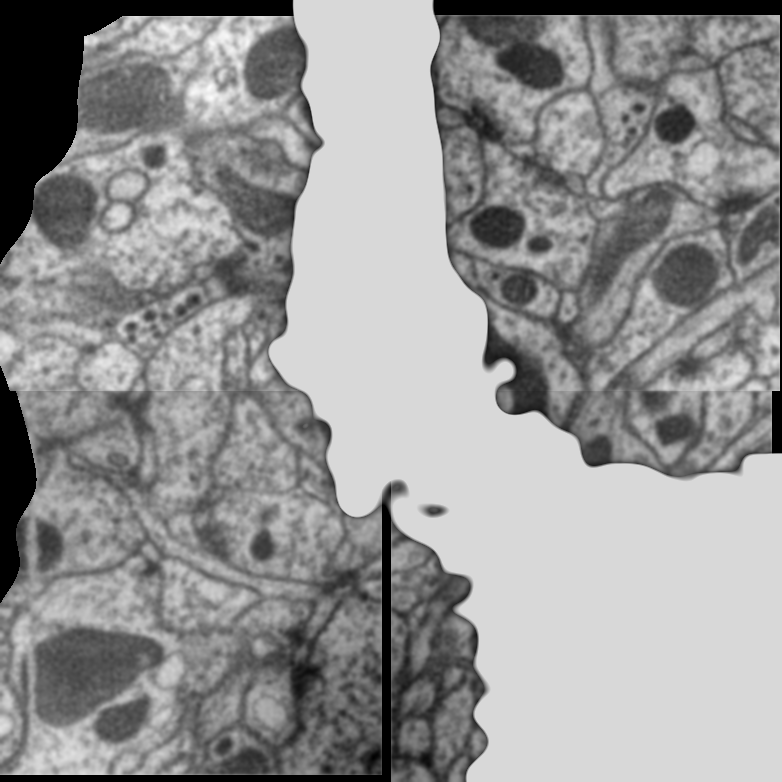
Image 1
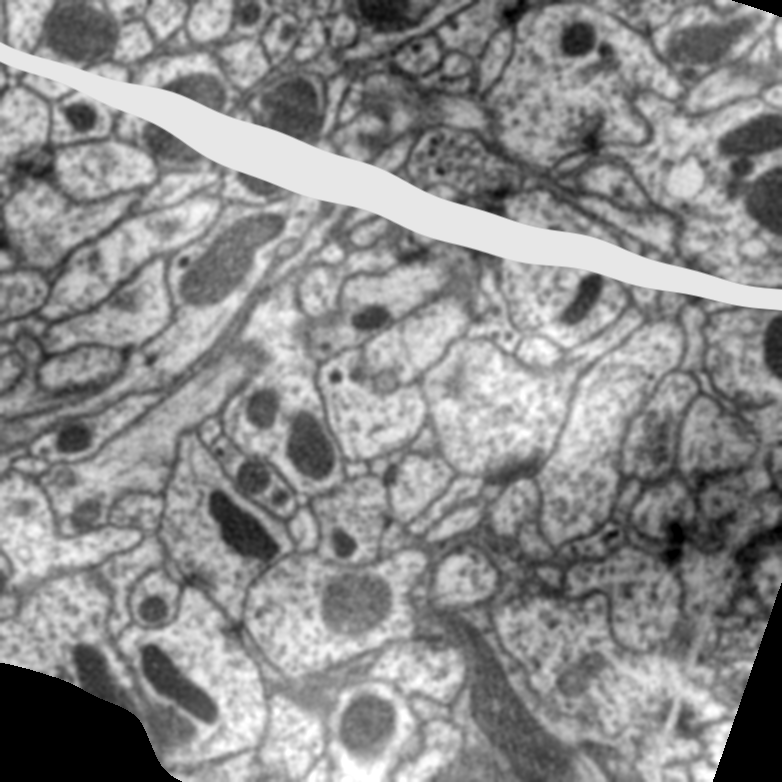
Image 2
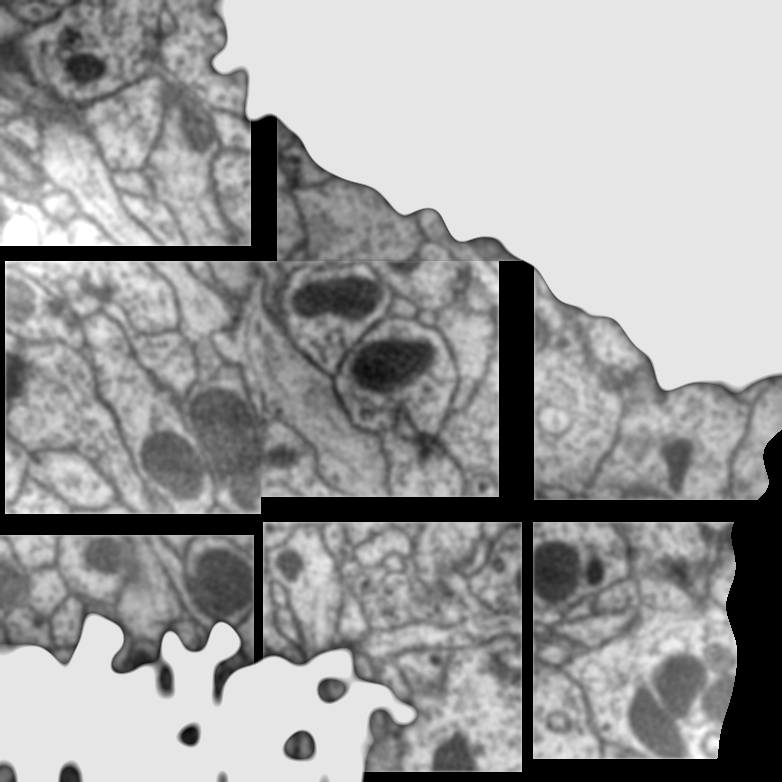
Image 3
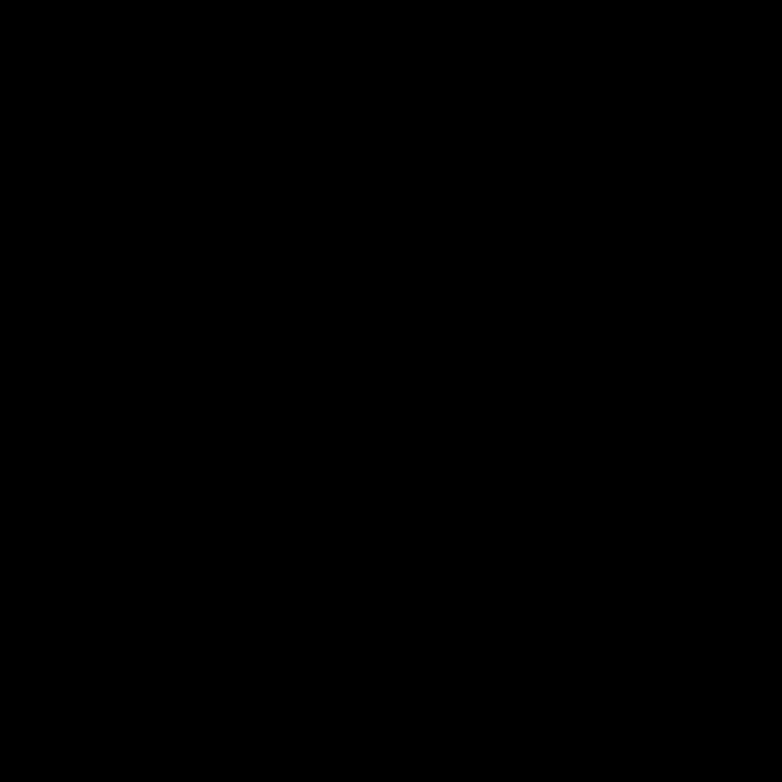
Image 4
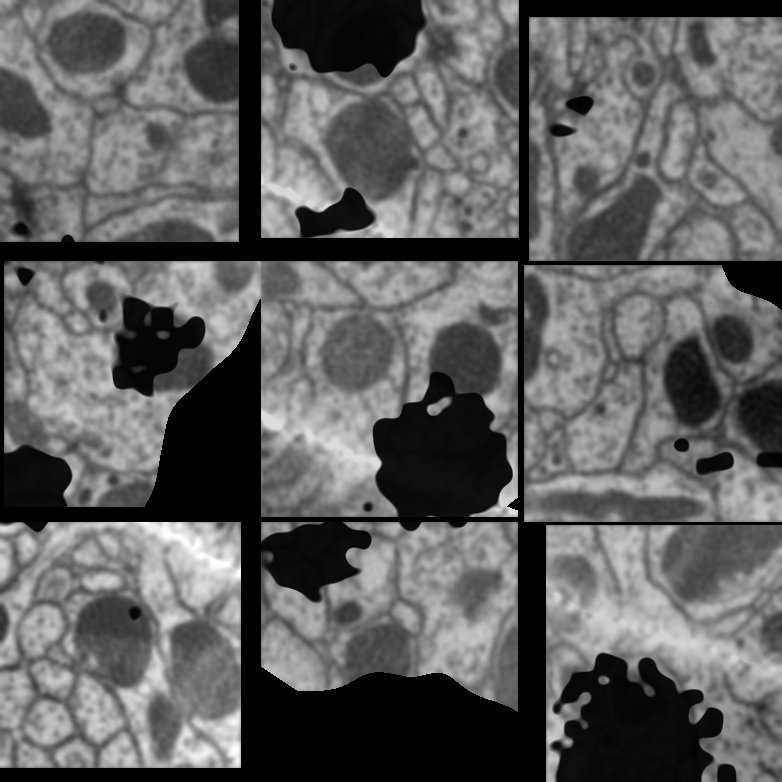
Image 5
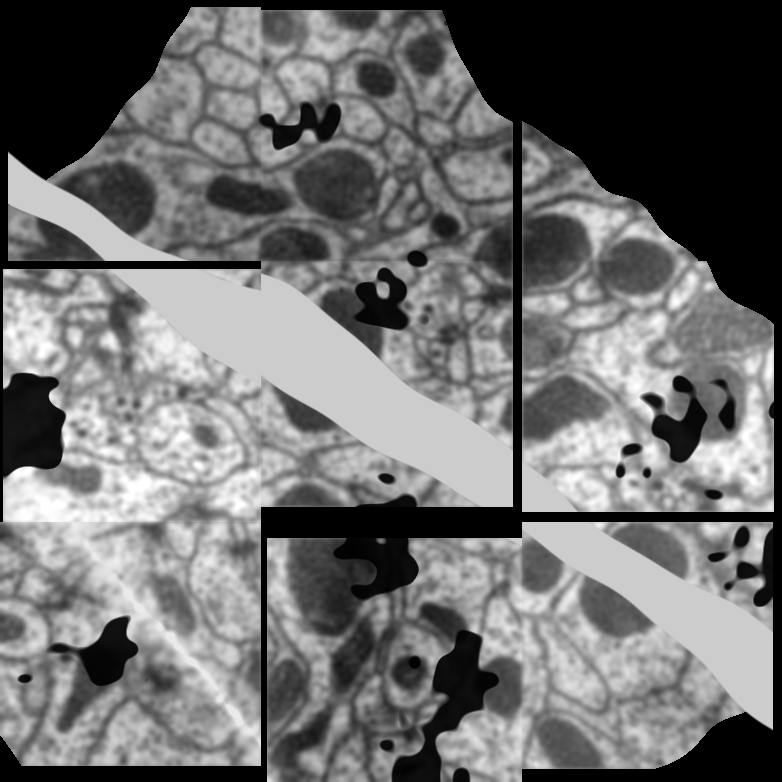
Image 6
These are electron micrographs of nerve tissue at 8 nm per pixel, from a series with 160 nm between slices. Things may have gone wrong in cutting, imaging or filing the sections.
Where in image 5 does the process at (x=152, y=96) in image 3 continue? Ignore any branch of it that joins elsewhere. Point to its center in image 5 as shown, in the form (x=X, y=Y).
(x=719, y=190)

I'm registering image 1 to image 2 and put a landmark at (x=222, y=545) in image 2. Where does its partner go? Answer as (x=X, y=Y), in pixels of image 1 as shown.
(x=520, y=210)

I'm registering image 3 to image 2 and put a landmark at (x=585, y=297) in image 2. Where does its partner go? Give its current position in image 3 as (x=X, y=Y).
(x=578, y=553)

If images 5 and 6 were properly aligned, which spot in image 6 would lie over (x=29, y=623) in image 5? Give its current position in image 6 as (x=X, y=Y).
(x=368, y=117)

